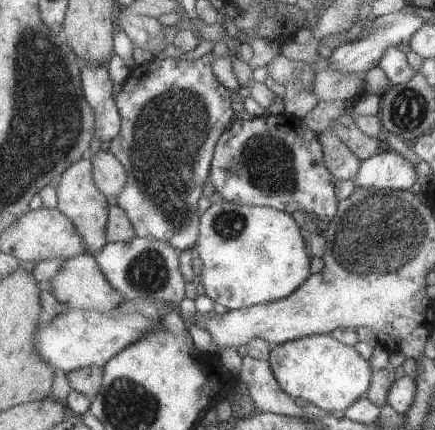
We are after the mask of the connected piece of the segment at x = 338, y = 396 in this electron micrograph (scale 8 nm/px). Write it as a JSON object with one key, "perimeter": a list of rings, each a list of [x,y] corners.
{"perimeter":[[[331,334],[312,335],[274,345],[268,362],[281,391],[327,412],[345,411],[365,396],[372,375],[371,365],[359,355],[359,351],[333,339]]]}

